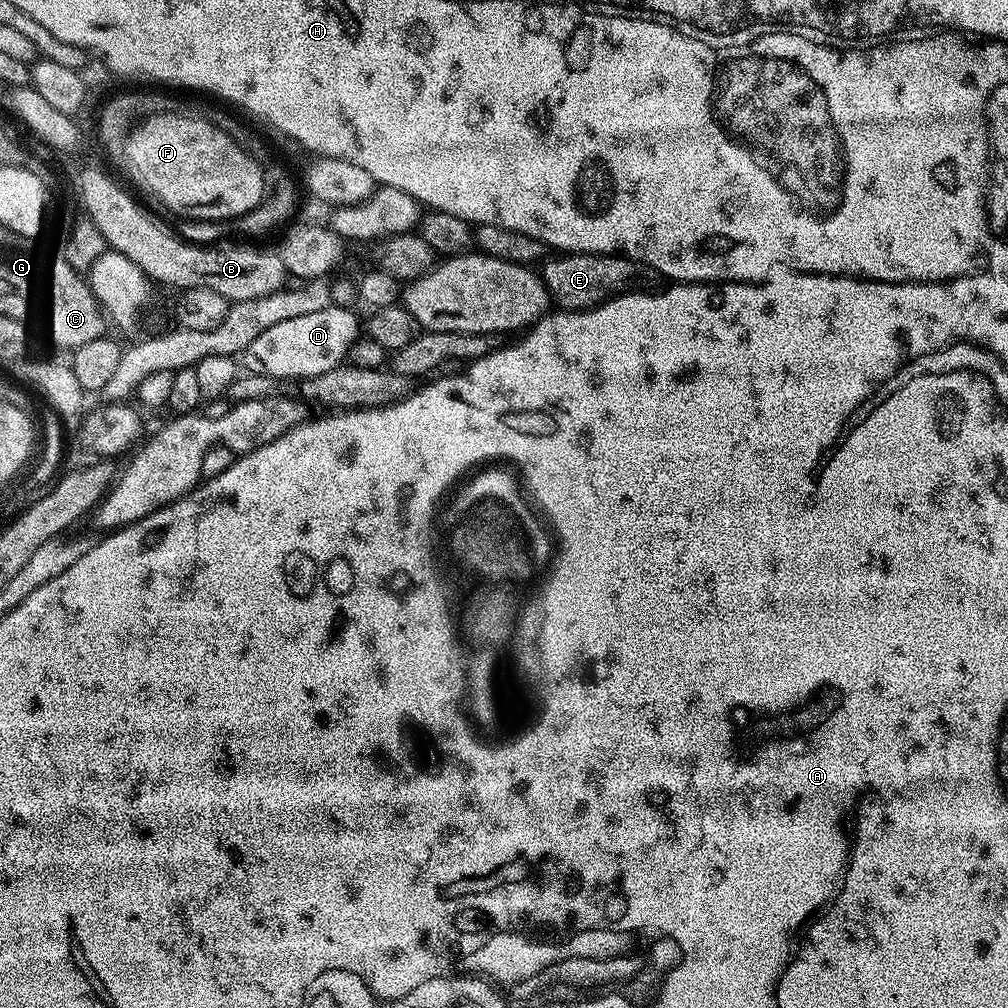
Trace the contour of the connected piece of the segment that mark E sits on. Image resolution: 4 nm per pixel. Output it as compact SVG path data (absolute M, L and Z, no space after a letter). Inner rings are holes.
M570 252L553 256L556 256L553 260L548 258L543 261L542 279L545 287L548 288L551 303L557 309L566 312L585 312L587 308L597 308L600 304L605 304L613 296L623 293L629 286L635 285L632 283L639 278L640 272L642 273L641 265L637 264L635 260L629 260L626 256L599 256L589 252Z

